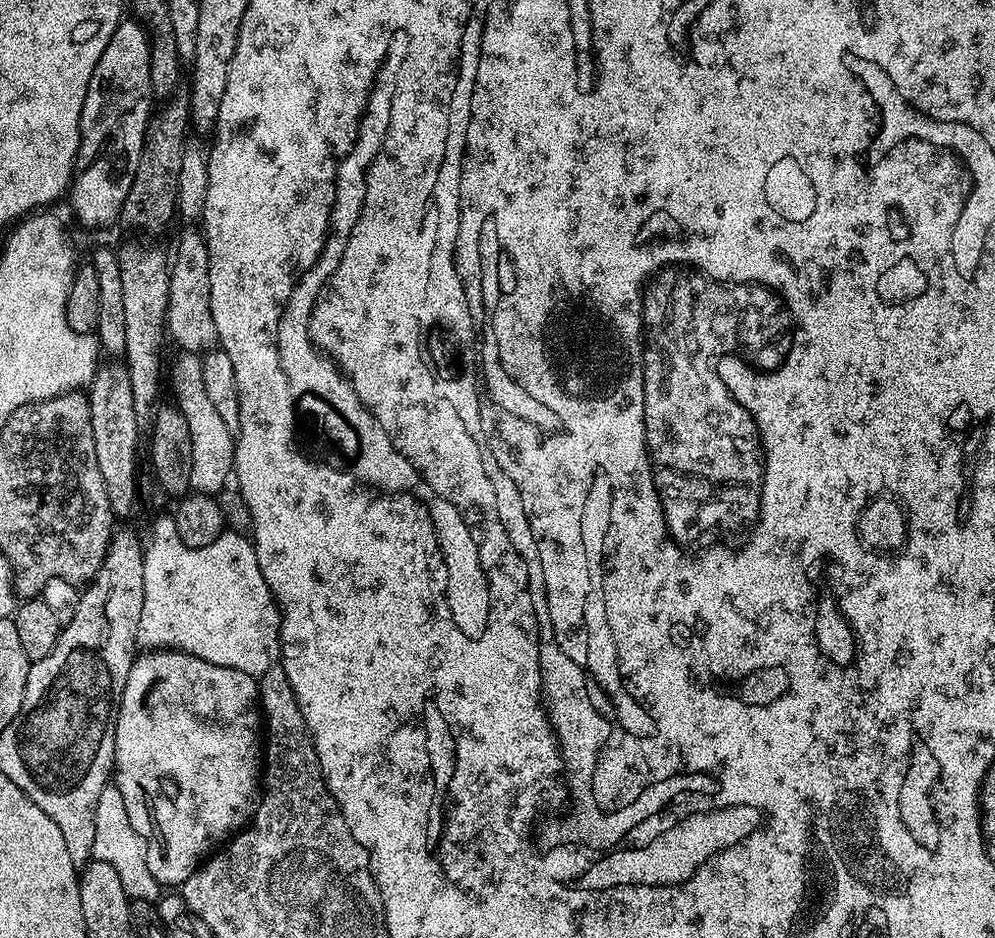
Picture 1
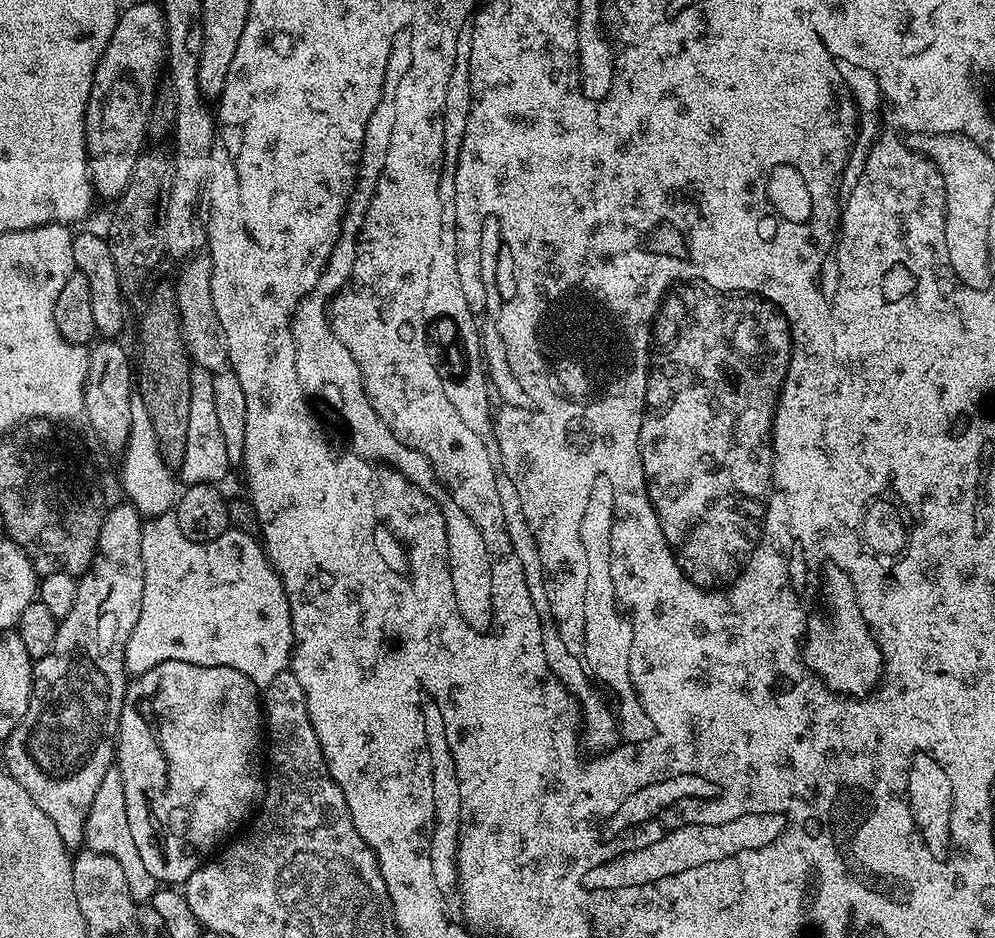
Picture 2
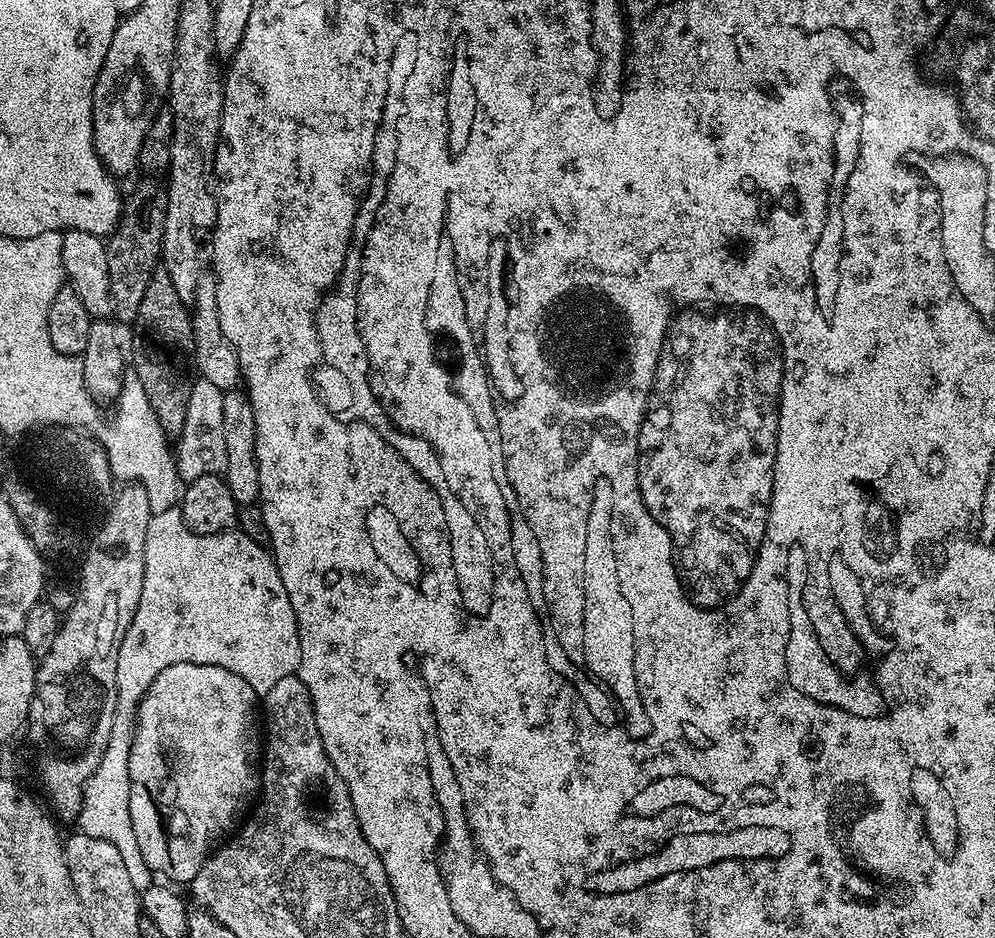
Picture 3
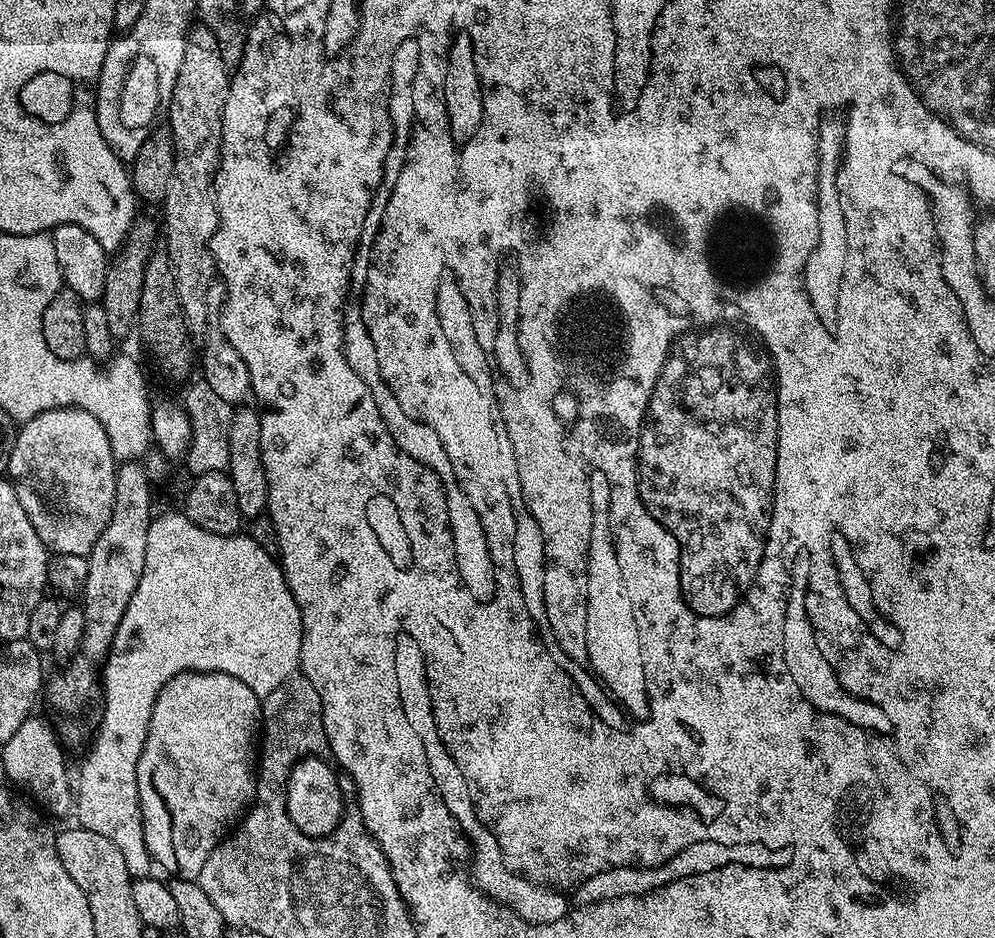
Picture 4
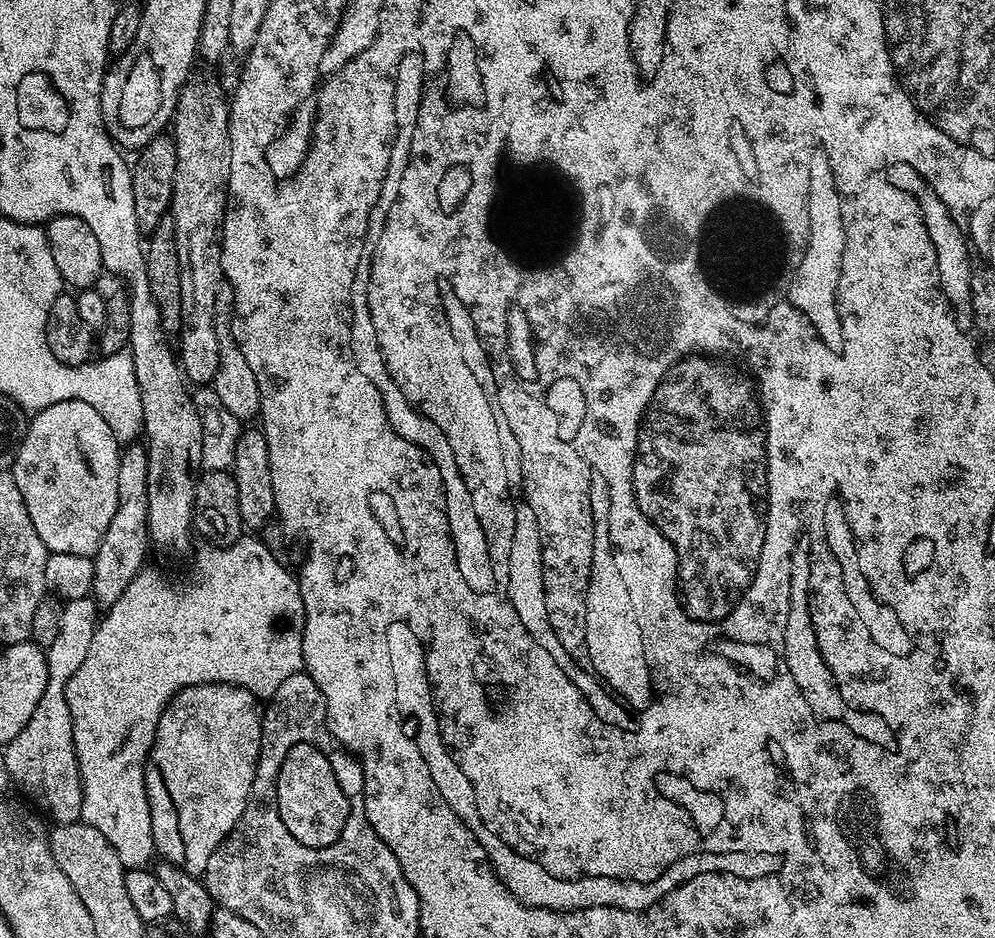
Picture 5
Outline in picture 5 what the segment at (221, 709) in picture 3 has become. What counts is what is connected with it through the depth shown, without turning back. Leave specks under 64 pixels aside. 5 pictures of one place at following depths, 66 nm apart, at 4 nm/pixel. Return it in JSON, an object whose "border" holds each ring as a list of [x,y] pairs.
{"border":[[[191,684],[189,688],[183,688],[164,708],[162,718],[158,722],[156,741],[148,755],[146,766],[146,794],[150,802],[150,818],[154,830],[154,842],[156,851],[167,863],[186,870],[186,874],[200,878],[206,870],[206,862],[210,862],[210,854],[227,838],[236,828],[236,823],[242,818],[242,814],[248,805],[248,795],[252,789],[252,783],[256,777],[256,763],[260,757],[260,743],[262,742],[262,708],[258,703],[258,697],[250,694],[250,690],[239,688],[233,684]]]}

